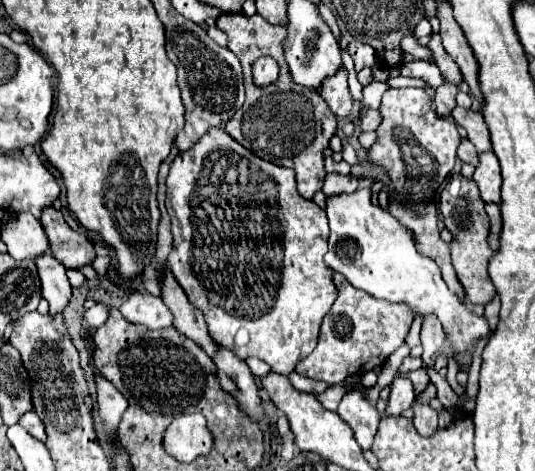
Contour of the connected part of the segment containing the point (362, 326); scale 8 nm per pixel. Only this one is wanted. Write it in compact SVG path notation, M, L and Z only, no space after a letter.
M335 274L333 280L337 284L339 298L323 318L317 348L295 368L297 374L327 382L329 386L335 386L347 376L365 374L375 366L381 366L387 356L403 344L413 322L413 314L409 312L407 304L389 304L385 300L377 300L367 292L353 288L341 274Z

